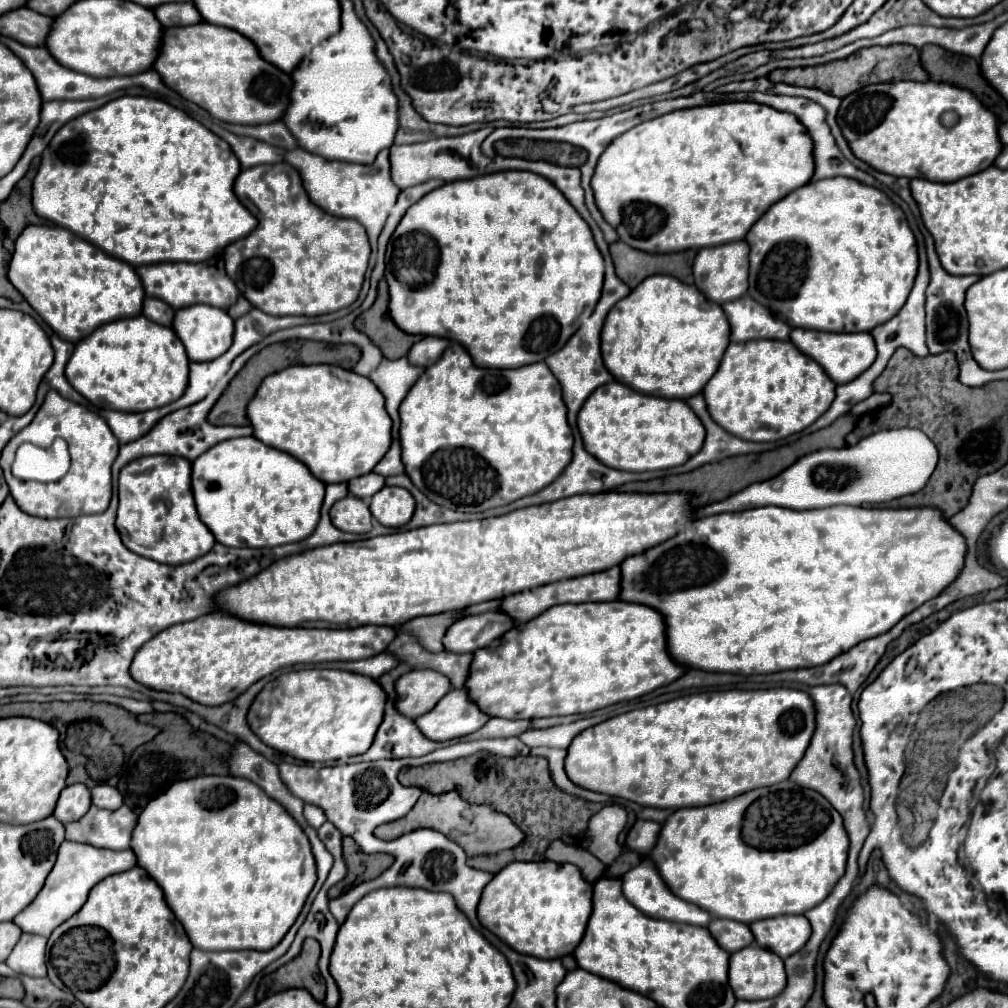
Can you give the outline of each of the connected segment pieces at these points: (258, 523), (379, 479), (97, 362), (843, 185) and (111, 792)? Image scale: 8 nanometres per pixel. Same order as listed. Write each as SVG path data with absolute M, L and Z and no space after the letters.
M256 437L228 439L210 447L192 461L192 493L196 501L198 515L202 523L212 531L218 543L226 547L278 547L286 543L296 543L308 537L320 517L320 505L324 499L326 485L316 479L308 467L296 461L292 455L272 449L260 443Z
M368 473L368 475L360 475L356 479L348 481L348 493L356 495L360 499L368 499L372 497L376 491L380 491L384 487L384 477L378 473Z
M138 315L106 323L82 339L66 365L66 377L80 395L98 407L148 411L168 405L184 395L188 367L188 355L176 333L170 327Z
M822 179L822 181L810 181L804 187L792 191L778 203L774 203L748 231L746 241L750 245L750 287L748 295L754 297L764 307L772 309L772 313L792 327L806 327L806 329L820 329L820 331L838 331L838 333L856 333L856 331L872 331L872 327L892 319L896 311L904 305L904 299L908 299L908 291L912 289L916 267L918 267L918 247L916 237L902 213L902 209L880 189L856 183L854 179Z
M98 783L92 789L92 803L102 809L120 809L120 805L124 805L124 799L116 787L110 787L106 783Z

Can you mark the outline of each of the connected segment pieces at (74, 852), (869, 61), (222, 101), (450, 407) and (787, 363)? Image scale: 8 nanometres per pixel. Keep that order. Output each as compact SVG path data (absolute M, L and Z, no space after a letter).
M64 841L58 849L58 861L54 865L54 869L50 871L46 885L42 887L42 891L36 895L36 899L20 913L16 915L14 923L20 925L20 929L24 933L36 933L36 935L44 935L50 937L50 933L64 923L66 919L70 919L76 911L82 909L82 905L88 899L90 889L100 883L104 877L114 875L114 873L122 873L136 867L136 855L132 849L124 849L124 851L112 851L112 849L96 849L92 845L84 845L84 843L72 843L72 841Z
M892 45L892 47L866 47L856 53L852 53L846 59L832 61L826 65L816 67L796 67L796 69L776 69L770 75L770 81L774 83L790 83L790 85L804 85L804 87L818 87L826 93L832 93L836 97L846 97L852 91L858 91L864 85L870 83L882 83L882 81L902 81L902 79L914 79L914 81L928 81L928 75L924 75L924 67L920 67L920 51L916 47L908 45Z
M198 23L192 27L170 27L164 29L162 51L154 63L154 69L160 73L164 83L180 93L184 99L200 105L212 117L226 123L272 123L272 119L282 119L284 111L290 105L292 93L292 77L272 63L264 61L254 43L240 35L234 29Z
M452 341L444 355L420 375L400 405L400 443L406 475L428 499L452 511L480 513L508 505L548 487L572 459L574 437L566 411L560 383L546 363L518 369L482 369L474 365L460 343Z
M756 339L748 343L730 343L716 375L706 383L702 395L712 419L728 433L746 441L778 441L810 427L834 401L836 383L808 355L800 353L790 341Z

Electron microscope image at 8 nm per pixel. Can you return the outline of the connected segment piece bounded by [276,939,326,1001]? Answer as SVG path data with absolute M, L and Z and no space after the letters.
M306 939L300 955L276 971L276 987L280 991L300 987L310 991L316 1001L324 1001L326 985L318 969L318 959L320 959L320 943L316 939Z

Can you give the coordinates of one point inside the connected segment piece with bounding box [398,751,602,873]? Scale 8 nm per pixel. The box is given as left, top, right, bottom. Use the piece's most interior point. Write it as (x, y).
(522, 787)

